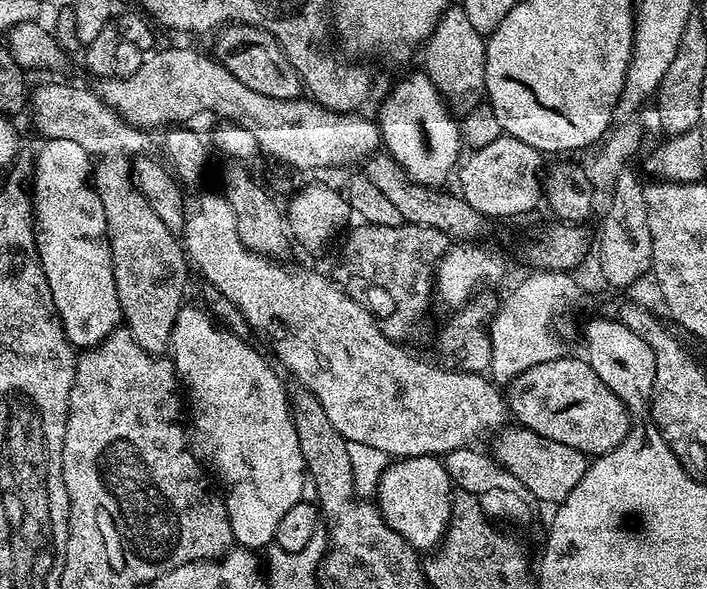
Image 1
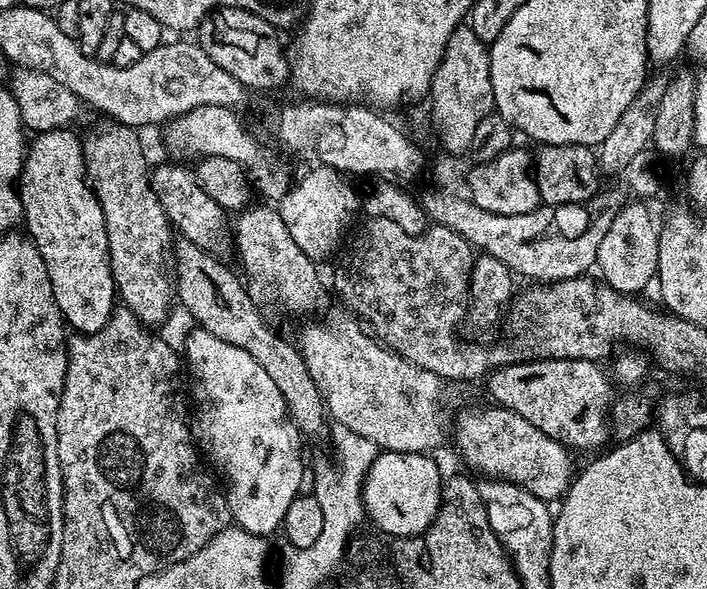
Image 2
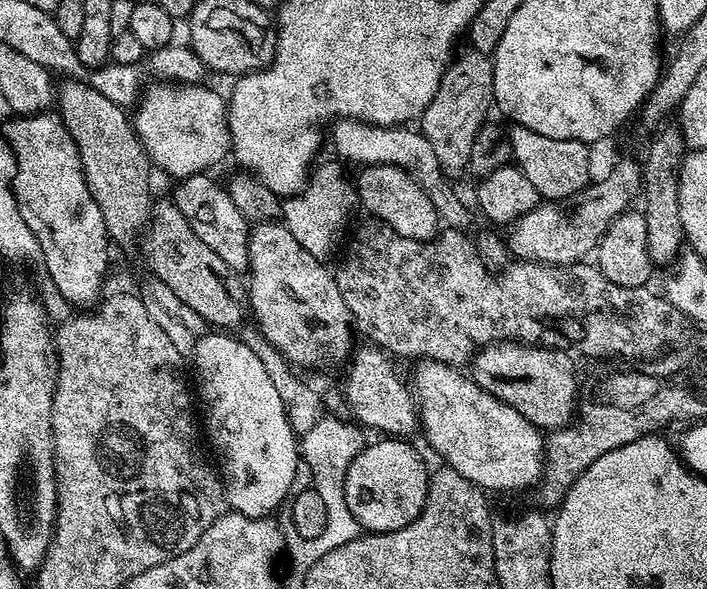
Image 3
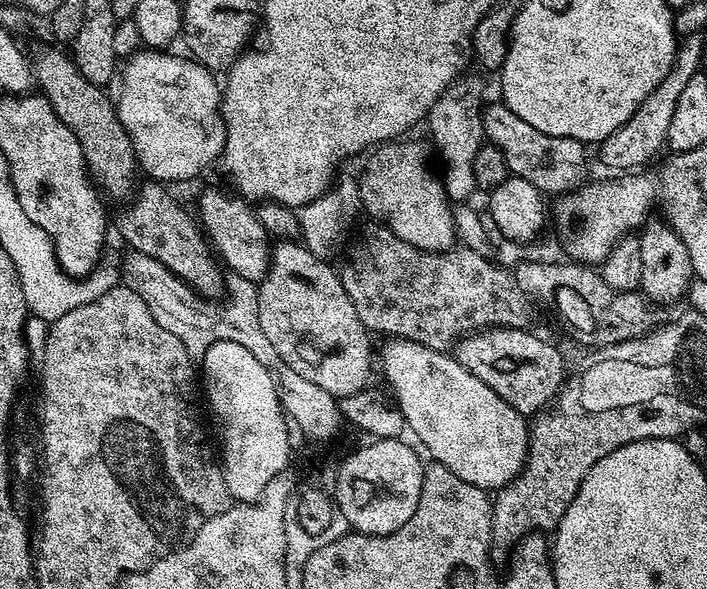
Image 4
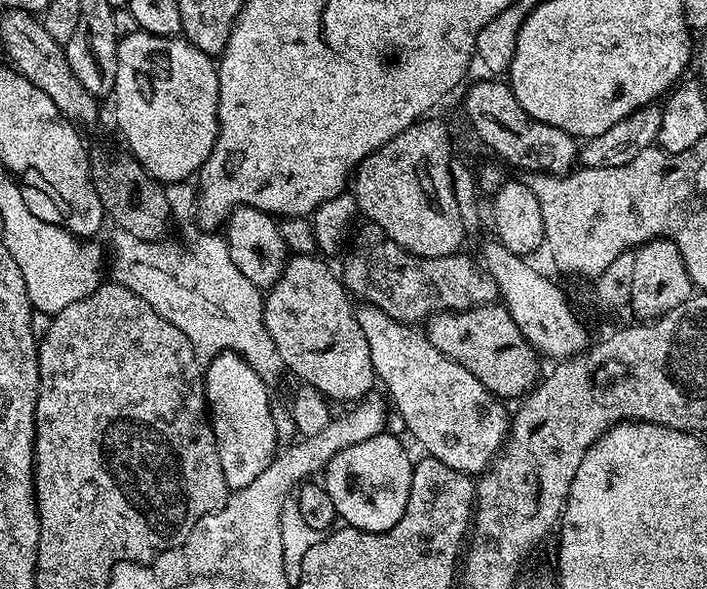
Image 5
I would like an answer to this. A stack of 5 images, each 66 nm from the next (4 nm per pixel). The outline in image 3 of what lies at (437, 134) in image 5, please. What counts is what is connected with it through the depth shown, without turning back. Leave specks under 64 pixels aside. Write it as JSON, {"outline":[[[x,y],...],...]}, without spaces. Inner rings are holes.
{"outline":[[[369,164],[361,167],[359,172],[360,177],[356,176],[354,183],[360,195],[363,211],[368,211],[369,217],[398,230],[402,238],[431,240],[437,235],[442,223],[436,215],[434,202],[415,184],[403,168],[396,168],[394,165]]]}

